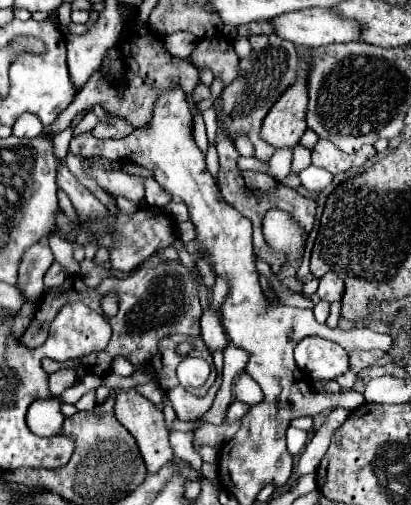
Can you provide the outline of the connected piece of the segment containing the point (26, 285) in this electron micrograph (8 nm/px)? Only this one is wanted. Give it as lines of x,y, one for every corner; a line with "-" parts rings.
47,239
33,243
23,253
21,265
19,265
19,285
17,287
25,299
27,297
41,297
41,293
45,291
43,275
47,273
51,263
53,263
53,253
51,253

